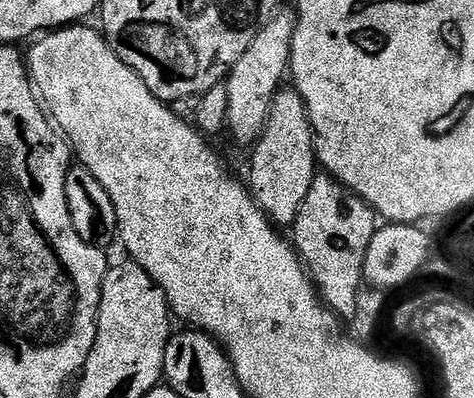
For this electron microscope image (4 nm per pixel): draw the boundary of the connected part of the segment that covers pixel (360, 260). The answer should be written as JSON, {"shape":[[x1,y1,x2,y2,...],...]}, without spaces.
{"shape":[[314,177,301,210,293,220,291,242,308,273,314,279,321,278,319,290,324,301,330,307,348,307,354,301,355,294,352,284,345,278,362,277,365,253,375,229,375,214,358,195,346,189,336,178,324,177]]}

